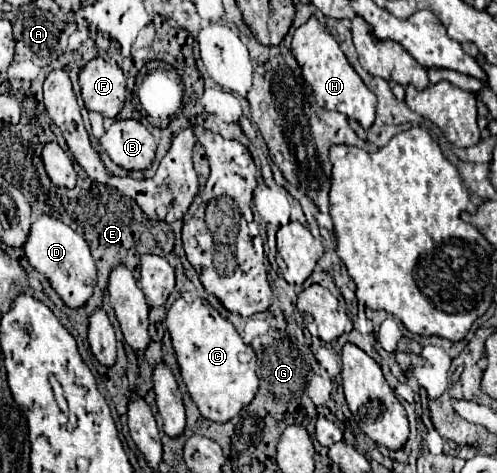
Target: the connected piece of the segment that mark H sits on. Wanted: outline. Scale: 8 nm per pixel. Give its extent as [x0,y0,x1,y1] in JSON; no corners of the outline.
[292,16,376,130]

